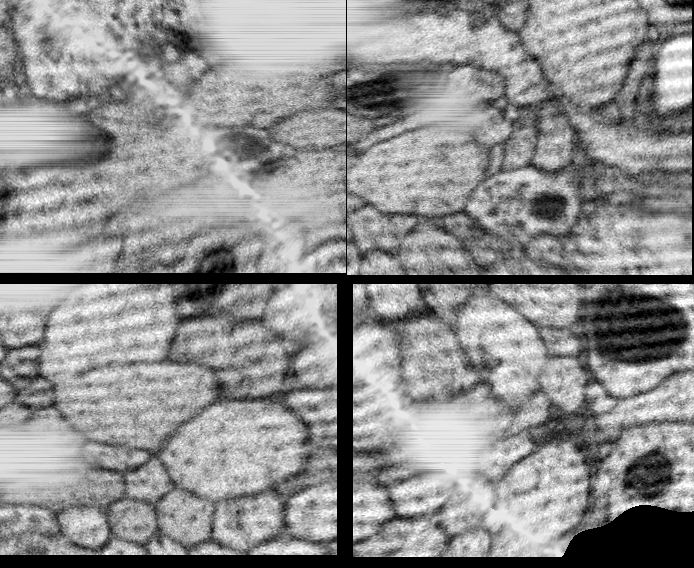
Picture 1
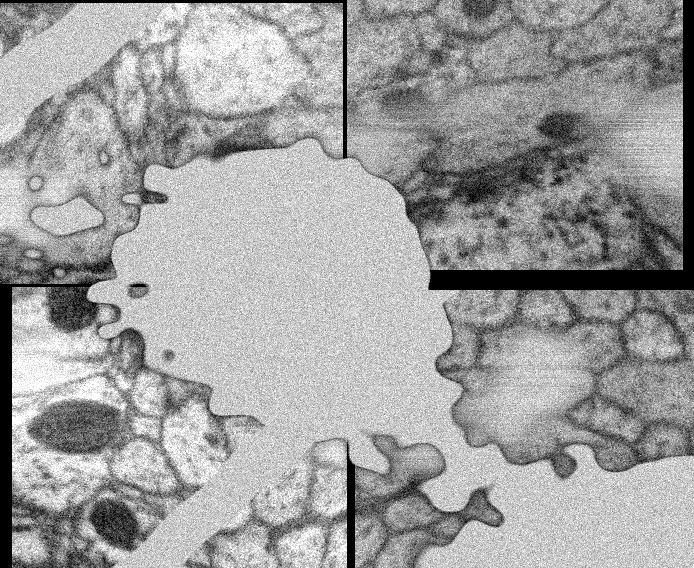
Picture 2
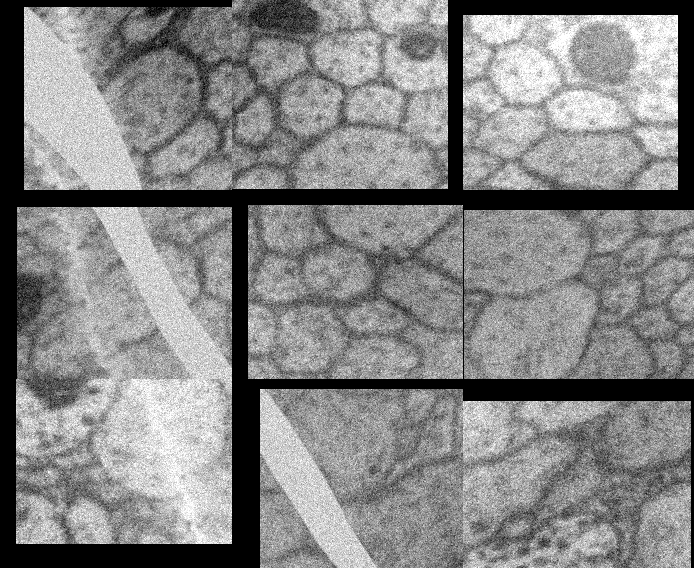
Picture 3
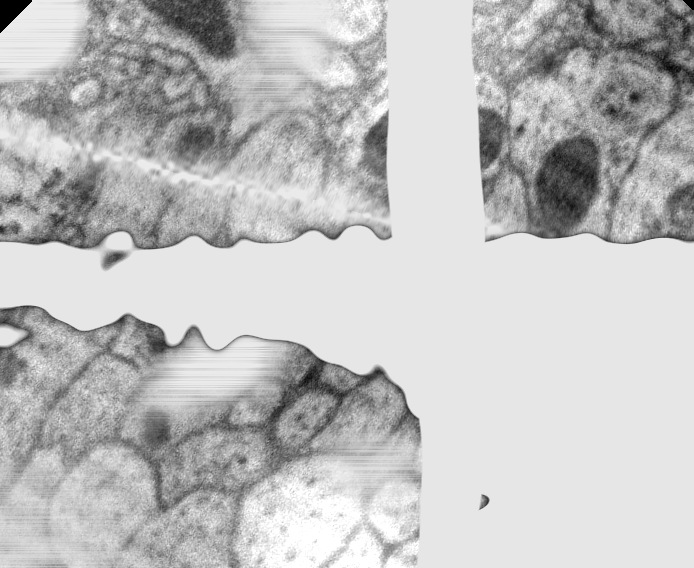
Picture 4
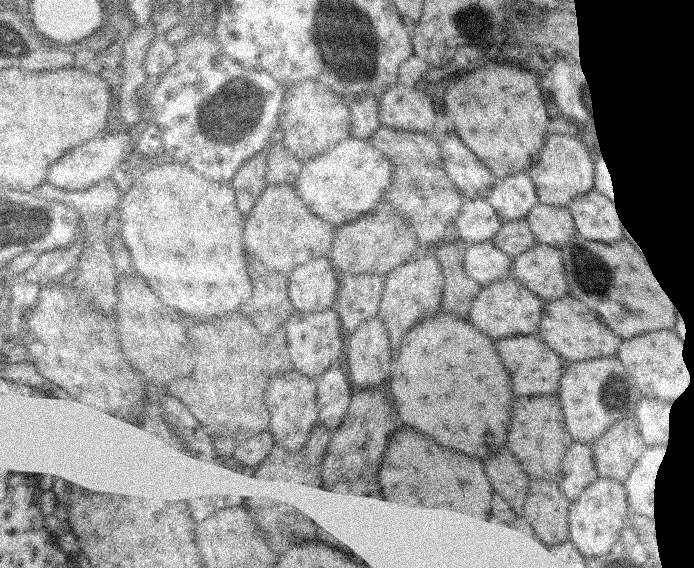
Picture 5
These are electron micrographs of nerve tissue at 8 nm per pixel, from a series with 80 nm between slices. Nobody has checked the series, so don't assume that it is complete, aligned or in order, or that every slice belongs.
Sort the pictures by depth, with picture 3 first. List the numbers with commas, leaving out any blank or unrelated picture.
3, 5, 4, 2, 1

